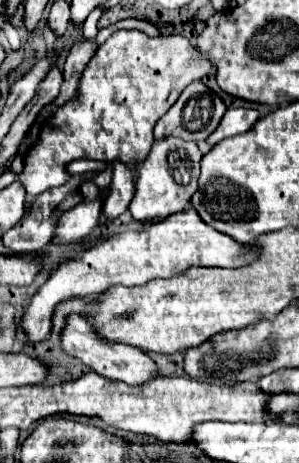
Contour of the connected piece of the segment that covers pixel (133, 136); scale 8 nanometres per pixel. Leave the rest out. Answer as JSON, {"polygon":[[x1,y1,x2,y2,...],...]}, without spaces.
{"polygon":[[140,30,114,32,88,62,80,80,78,100,72,100,70,104,62,106,52,118,48,118,42,124,42,134,38,144,30,148,28,154,24,156,24,170,20,172,20,182,26,188,26,208,30,208,30,204,38,194,62,186,64,180,68,180,66,164,78,158,92,158,102,162,122,160,124,164,130,164,136,178,136,164,144,160,144,156,150,152,150,144,154,142,152,130,156,120,170,110,170,106,178,100,178,96,188,84,202,80,210,72,210,68,212,68,210,60,202,56,184,36,150,38]]}

